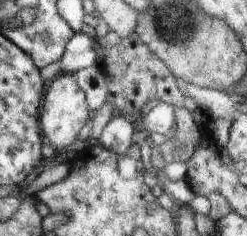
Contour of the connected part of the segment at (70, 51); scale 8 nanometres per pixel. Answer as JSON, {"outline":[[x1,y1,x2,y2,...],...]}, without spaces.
{"outline":[[75,33,63,54,60,73,74,75,88,66,96,65,98,53,94,46,95,38,85,33]]}

